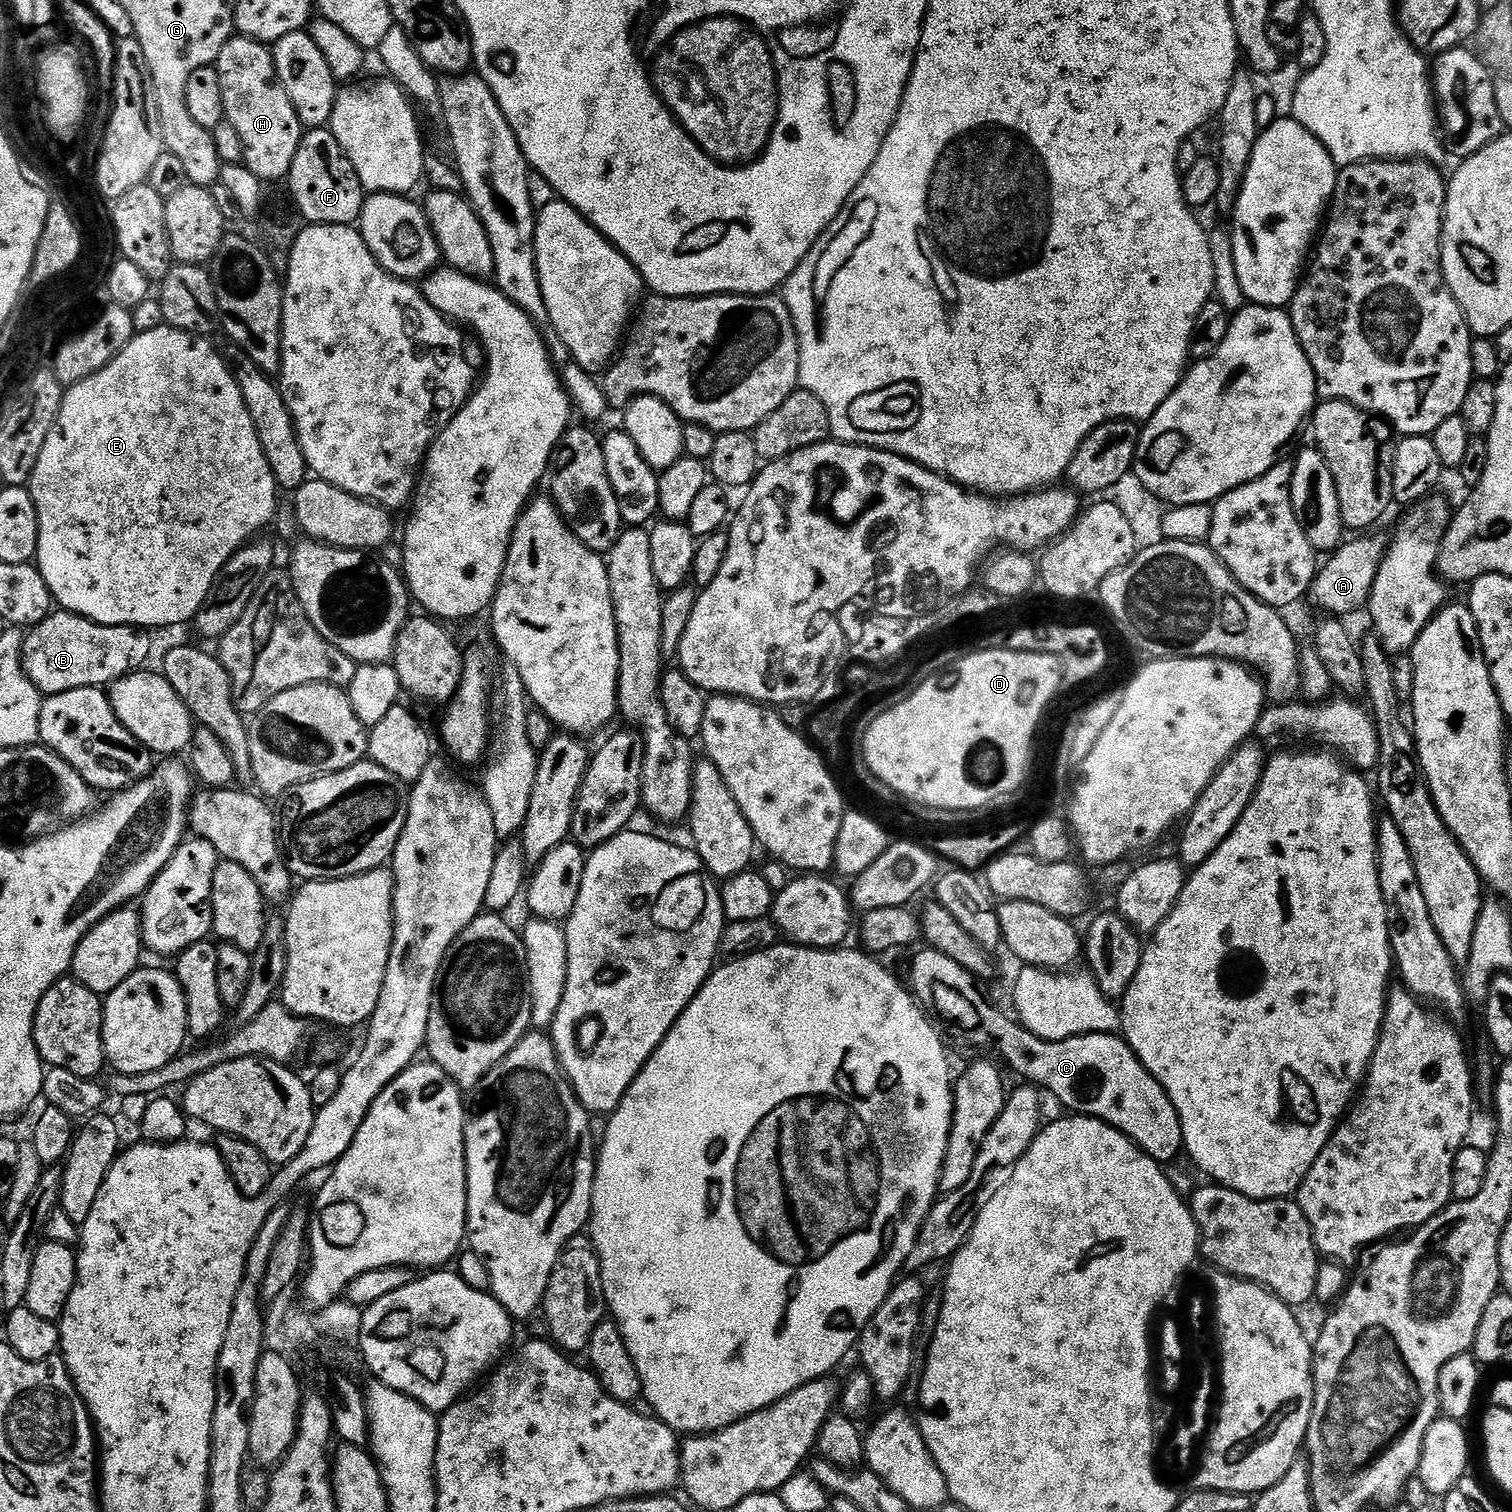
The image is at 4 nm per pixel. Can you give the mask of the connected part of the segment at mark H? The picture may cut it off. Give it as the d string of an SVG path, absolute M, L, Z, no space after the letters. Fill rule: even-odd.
M233 35L218 54L214 65L218 82L222 84L224 119L238 132L242 140L242 163L261 182L283 181L288 175L294 154L300 145L302 125L286 90L276 76L269 45Z

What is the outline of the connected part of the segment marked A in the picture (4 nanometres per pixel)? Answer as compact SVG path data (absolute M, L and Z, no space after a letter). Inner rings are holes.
M1368 534L1361 540L1349 539L1341 543L1335 552L1327 557L1328 560L1319 565L1316 577L1312 580L1310 600L1320 608L1325 608L1325 613L1336 618L1348 618L1351 612L1367 609L1368 599L1374 586L1374 578L1384 560L1386 551L1385 541L1371 540Z

